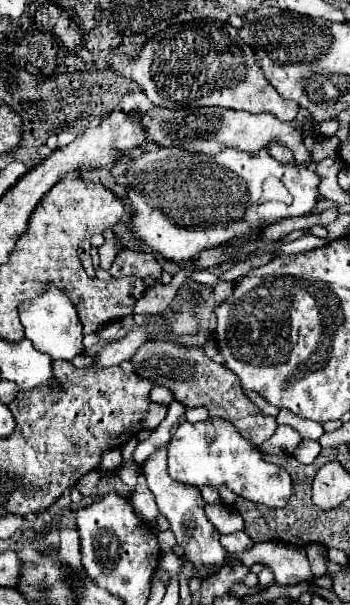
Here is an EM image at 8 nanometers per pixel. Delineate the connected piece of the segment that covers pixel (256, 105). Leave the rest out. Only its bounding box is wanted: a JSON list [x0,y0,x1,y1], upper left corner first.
[112,19,298,121]

